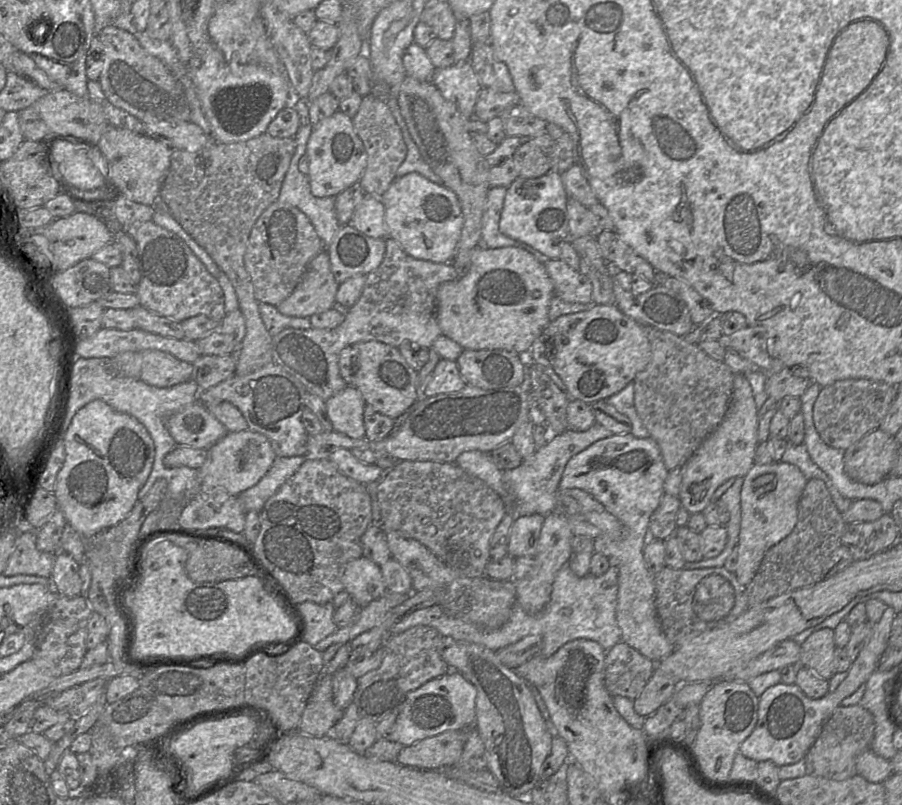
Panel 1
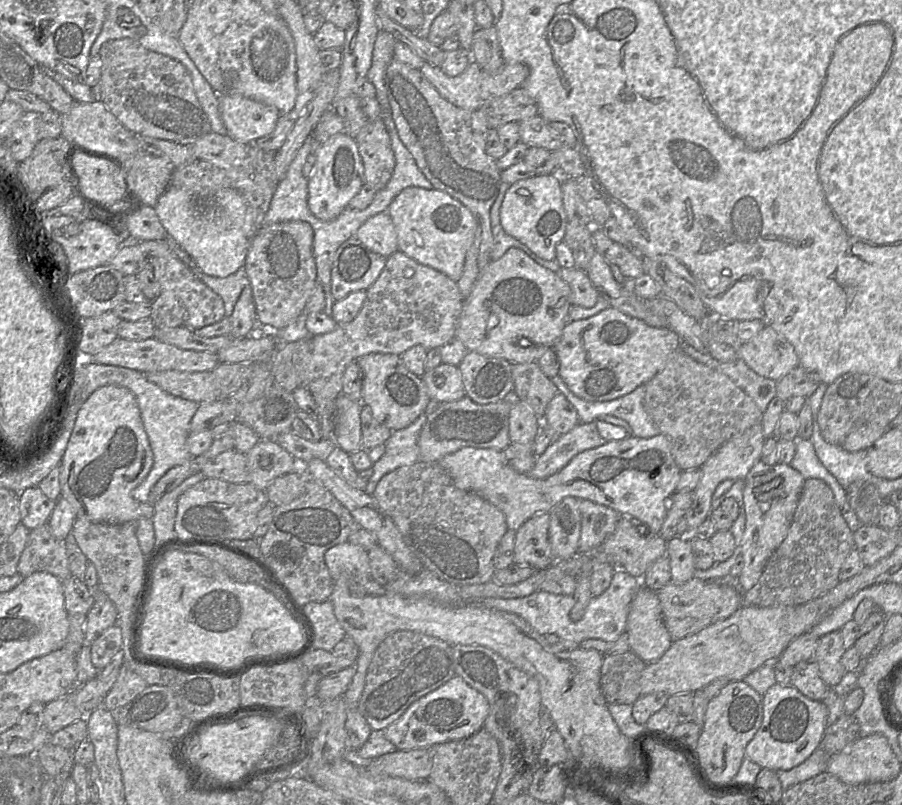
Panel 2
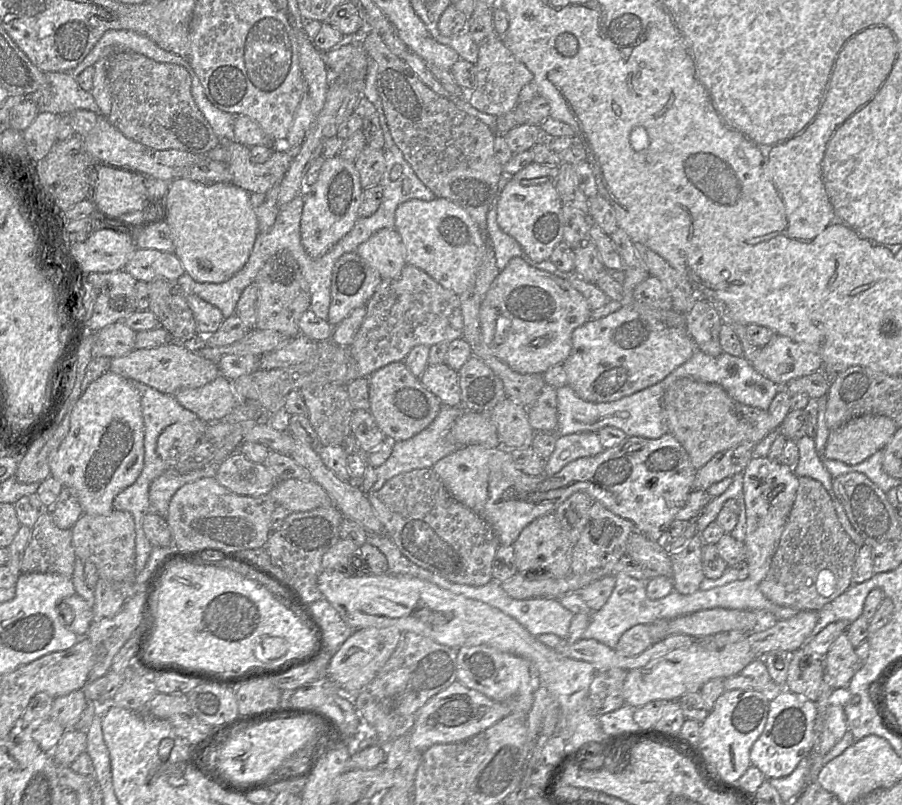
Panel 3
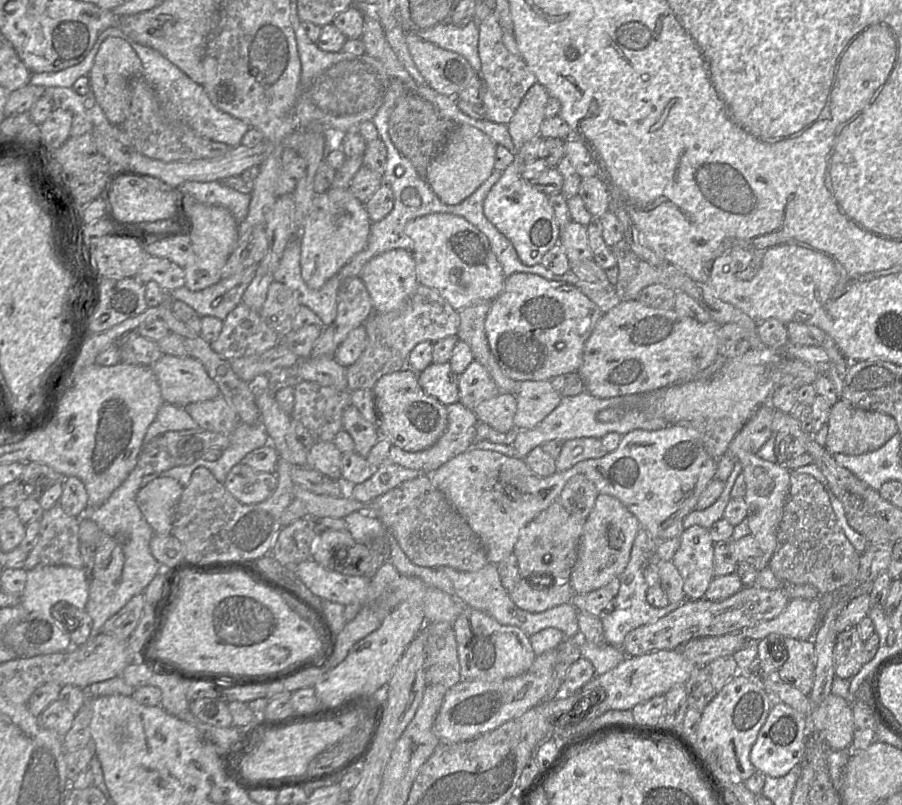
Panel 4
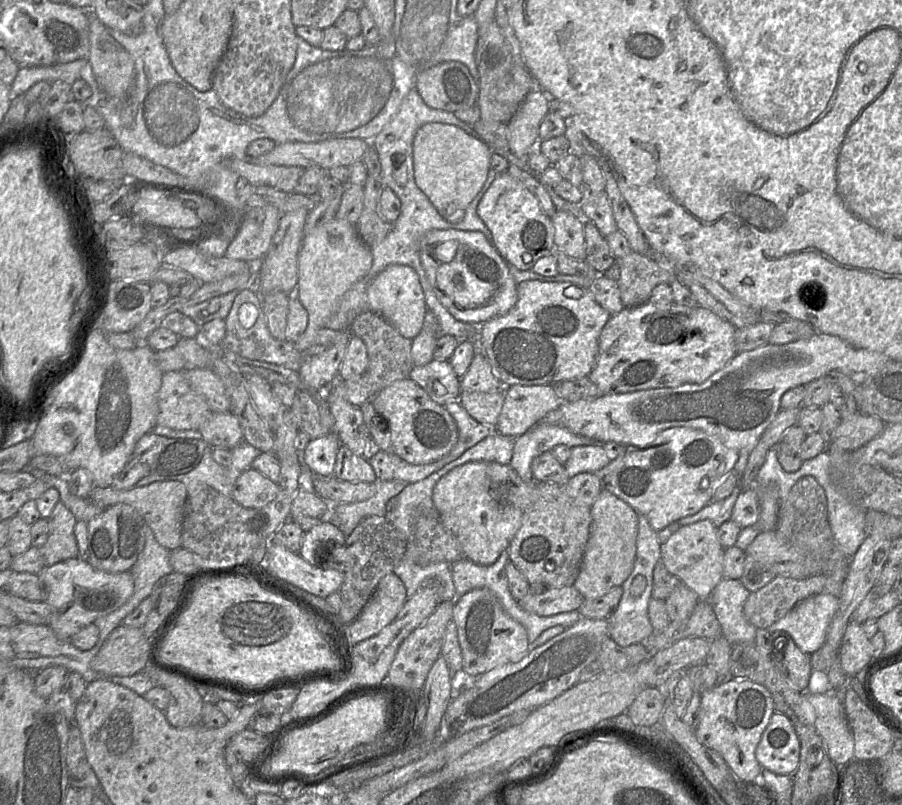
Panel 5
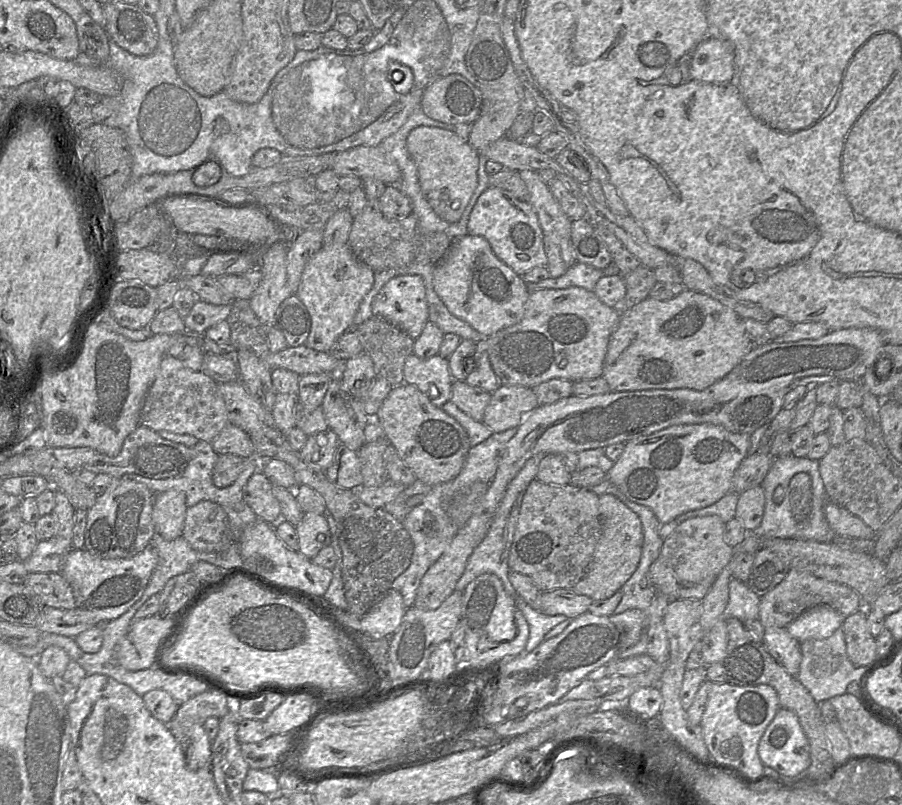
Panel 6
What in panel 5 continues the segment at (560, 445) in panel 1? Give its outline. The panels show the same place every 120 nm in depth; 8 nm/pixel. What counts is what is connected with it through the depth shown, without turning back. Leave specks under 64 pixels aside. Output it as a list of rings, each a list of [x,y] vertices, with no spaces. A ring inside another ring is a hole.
[[[603,444],[578,445],[571,448],[571,455],[564,464],[569,478],[581,473],[595,473],[610,463]]]

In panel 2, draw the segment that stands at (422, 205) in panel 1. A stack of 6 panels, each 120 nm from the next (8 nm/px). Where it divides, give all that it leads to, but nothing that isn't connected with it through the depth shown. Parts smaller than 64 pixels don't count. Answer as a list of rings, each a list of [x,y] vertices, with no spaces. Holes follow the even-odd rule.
[[[404,188],[387,208],[397,234],[398,249],[416,262],[429,266],[457,282],[476,231],[471,212],[458,200],[437,189]]]

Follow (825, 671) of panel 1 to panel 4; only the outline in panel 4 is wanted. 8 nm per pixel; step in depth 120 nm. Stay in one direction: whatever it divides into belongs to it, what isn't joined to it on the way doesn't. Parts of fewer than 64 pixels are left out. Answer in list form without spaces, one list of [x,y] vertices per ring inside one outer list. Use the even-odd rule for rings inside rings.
[[[856,627],[837,635],[833,656],[835,676],[850,680],[859,672],[864,665],[864,642]]]

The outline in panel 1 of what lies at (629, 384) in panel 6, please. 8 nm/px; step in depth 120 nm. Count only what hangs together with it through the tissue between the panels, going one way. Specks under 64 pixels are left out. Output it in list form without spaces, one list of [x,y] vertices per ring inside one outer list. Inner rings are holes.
[[[596,304],[586,311],[562,315],[549,322],[544,335],[553,348],[553,369],[565,384],[568,394],[572,399],[591,405],[623,390],[651,360],[651,345],[646,328],[624,315],[615,304]]]

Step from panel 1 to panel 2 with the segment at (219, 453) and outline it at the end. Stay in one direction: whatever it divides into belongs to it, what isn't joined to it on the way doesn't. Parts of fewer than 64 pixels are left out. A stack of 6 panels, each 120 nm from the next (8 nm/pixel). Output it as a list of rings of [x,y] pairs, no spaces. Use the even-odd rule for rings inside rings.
[[[259,439],[245,456],[249,483],[257,489],[265,490],[275,478],[291,472],[306,473],[303,460],[296,460],[274,439]]]

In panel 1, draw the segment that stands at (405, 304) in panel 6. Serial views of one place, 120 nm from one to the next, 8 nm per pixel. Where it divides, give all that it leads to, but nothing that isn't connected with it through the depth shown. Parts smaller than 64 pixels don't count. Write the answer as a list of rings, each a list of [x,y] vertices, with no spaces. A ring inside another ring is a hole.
[[[365,194],[355,208],[350,223],[355,229],[373,238],[388,238],[384,205],[380,198]]]

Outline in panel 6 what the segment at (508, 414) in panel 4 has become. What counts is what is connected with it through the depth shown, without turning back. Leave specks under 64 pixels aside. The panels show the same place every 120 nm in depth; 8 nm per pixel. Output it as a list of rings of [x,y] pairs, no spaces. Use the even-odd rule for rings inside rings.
[[[454,380],[451,385],[450,400],[461,411],[476,421],[482,421],[491,393],[479,387],[470,386],[465,381]]]

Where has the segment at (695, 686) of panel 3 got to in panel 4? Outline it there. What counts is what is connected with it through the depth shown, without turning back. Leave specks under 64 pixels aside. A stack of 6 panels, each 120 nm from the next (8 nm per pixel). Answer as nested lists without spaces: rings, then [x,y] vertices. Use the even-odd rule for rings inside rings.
[[[677,649],[627,656],[618,666],[602,675],[596,675],[580,689],[580,691],[591,691],[594,688],[602,688],[606,694],[601,703],[592,705],[584,711],[587,711],[587,714],[595,713],[595,720],[609,710],[632,710],[637,704],[644,703],[655,696],[665,695],[676,685],[684,685],[696,667]]]

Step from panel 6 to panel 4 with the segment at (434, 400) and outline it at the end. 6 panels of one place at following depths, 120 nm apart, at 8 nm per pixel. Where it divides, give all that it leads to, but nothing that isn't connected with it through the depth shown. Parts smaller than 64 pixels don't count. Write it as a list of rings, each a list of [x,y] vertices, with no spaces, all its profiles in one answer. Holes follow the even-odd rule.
[[[431,363],[418,373],[418,382],[423,391],[447,406],[459,401],[458,375],[449,364]]]

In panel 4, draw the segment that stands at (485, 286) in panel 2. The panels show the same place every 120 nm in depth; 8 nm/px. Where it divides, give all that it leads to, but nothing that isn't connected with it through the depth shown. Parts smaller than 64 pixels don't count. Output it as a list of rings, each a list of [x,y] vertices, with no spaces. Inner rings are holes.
[[[516,272],[505,278],[502,291],[491,303],[490,309],[485,318],[484,328],[490,351],[502,372],[507,377],[517,382],[543,380],[550,381],[556,376],[577,372],[579,370],[582,364],[585,343],[602,315],[603,313],[599,307],[592,300],[590,300],[576,285],[568,284],[567,282],[562,281],[547,280],[537,274]]]

